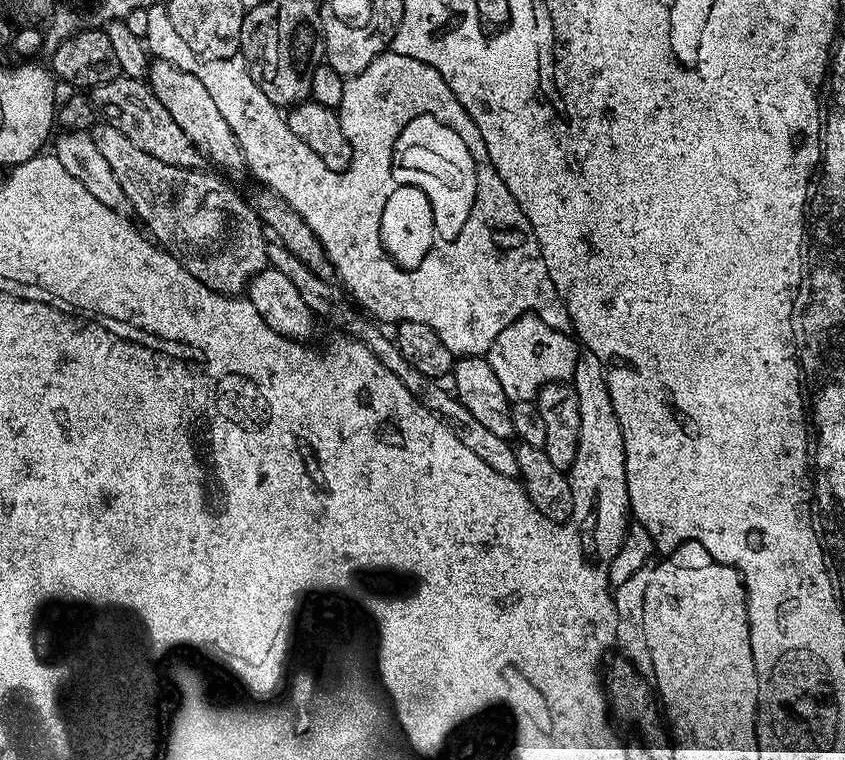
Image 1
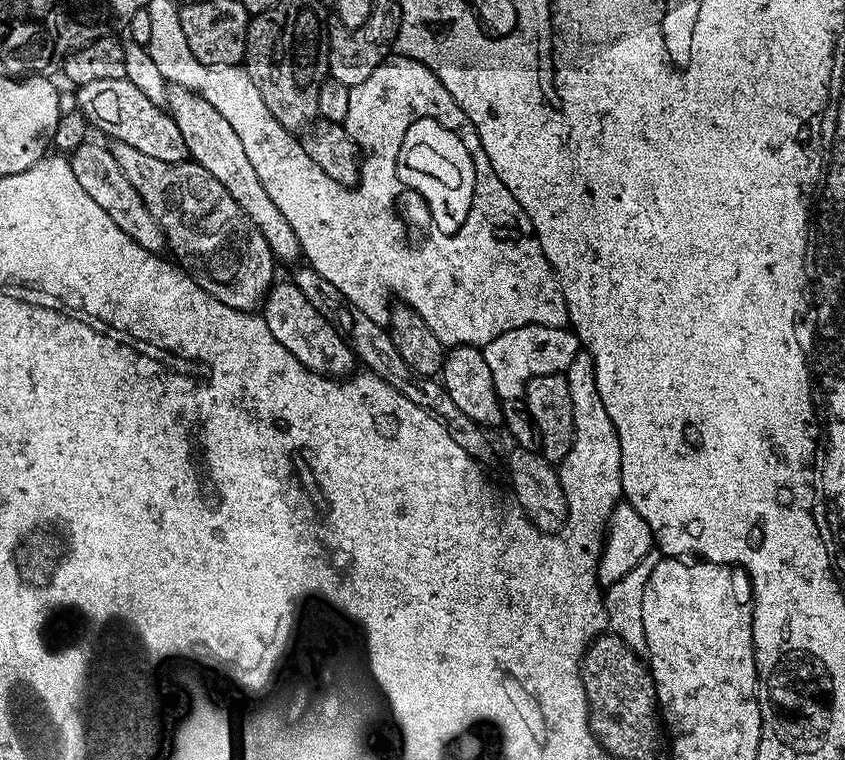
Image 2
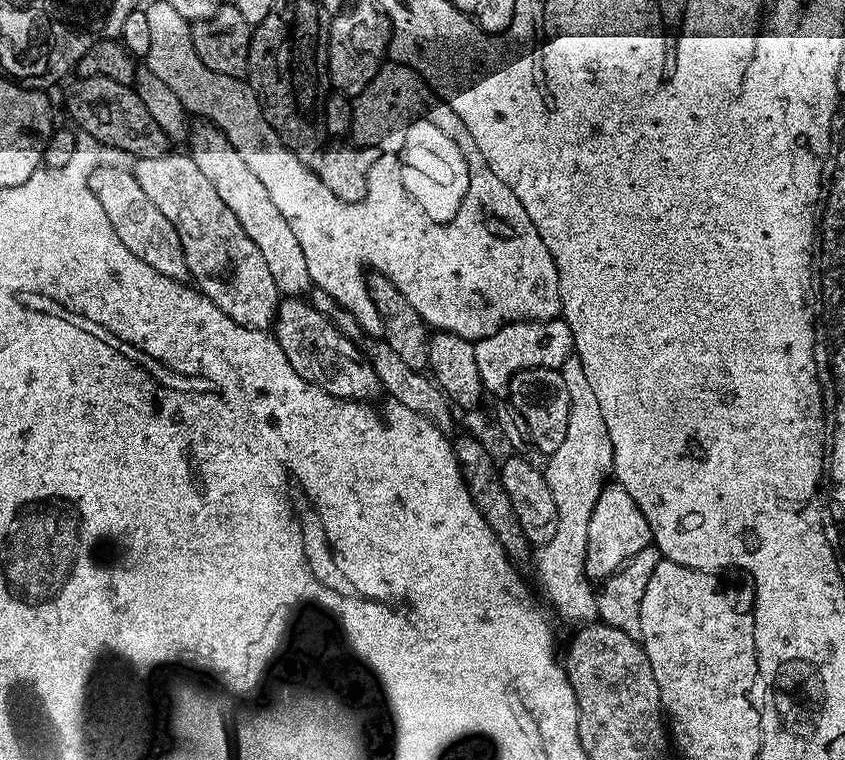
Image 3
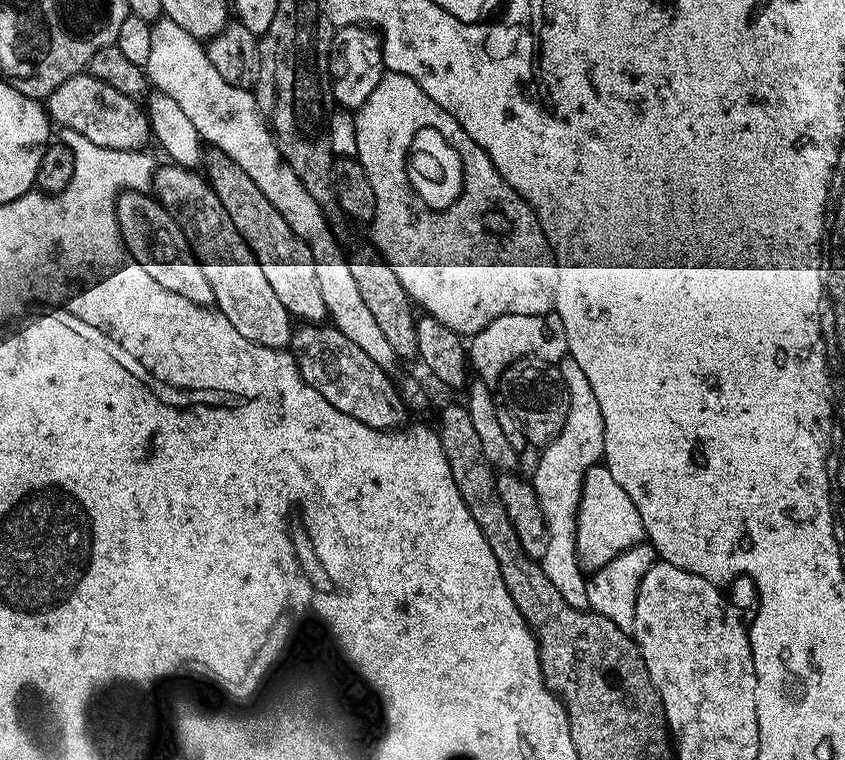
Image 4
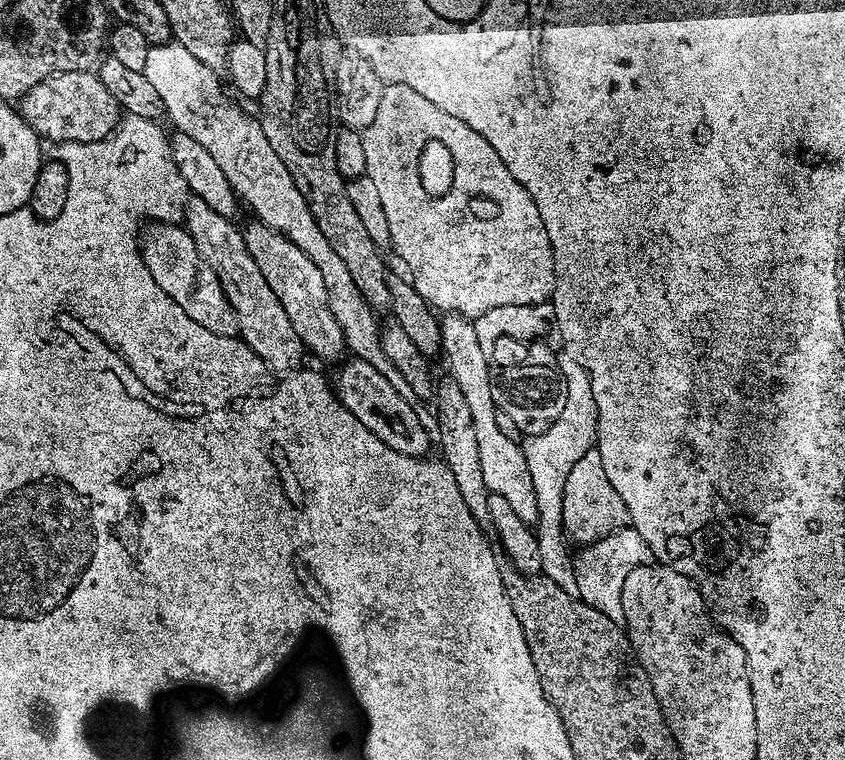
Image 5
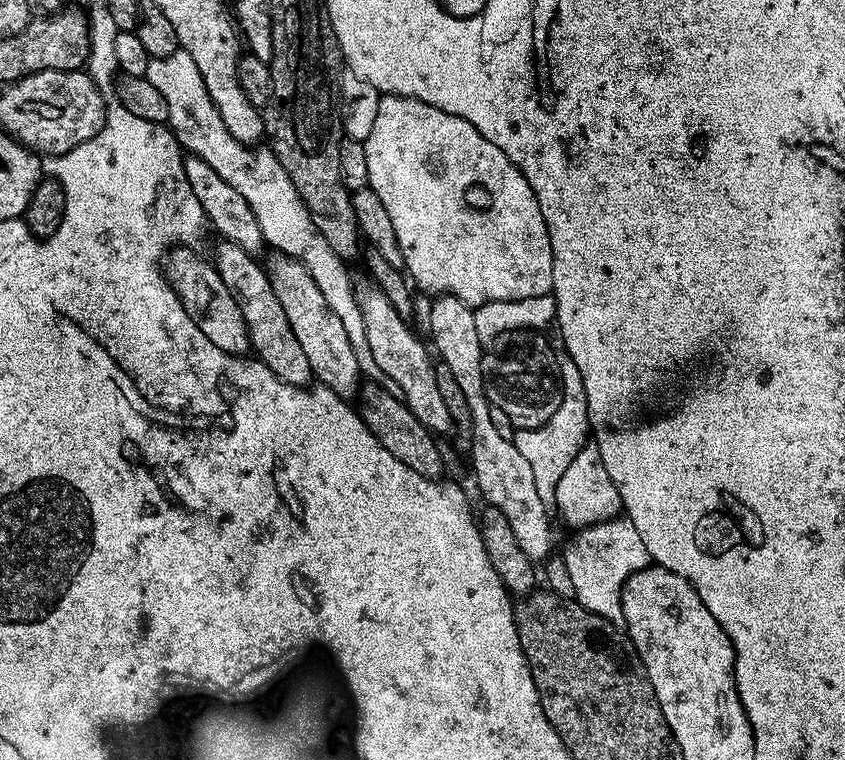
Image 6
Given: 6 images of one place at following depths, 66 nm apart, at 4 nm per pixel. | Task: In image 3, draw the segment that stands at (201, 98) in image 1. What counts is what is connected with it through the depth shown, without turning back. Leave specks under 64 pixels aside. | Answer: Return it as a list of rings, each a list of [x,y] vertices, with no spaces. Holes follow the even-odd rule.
[[[211,122],[196,123],[200,124],[193,123],[190,128],[190,155],[194,166],[198,166],[202,175],[214,185],[222,202],[226,202],[226,207],[234,213],[234,218],[238,218],[242,230],[250,234],[250,242],[262,250],[262,258],[266,261],[270,274],[274,274],[276,289],[285,297],[303,297],[313,283],[314,273],[308,268],[308,256],[302,254],[299,235],[292,229],[292,224],[286,222],[284,209],[274,205],[268,185],[262,182],[258,174],[254,174],[250,166],[246,166],[242,154],[234,150],[224,131]]]

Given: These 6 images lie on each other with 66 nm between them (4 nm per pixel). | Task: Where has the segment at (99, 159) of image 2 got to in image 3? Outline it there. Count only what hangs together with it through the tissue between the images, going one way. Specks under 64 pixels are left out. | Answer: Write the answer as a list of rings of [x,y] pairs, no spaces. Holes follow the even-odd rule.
[[[122,166],[102,167],[92,170],[88,175],[88,185],[98,198],[106,218],[110,218],[110,226],[114,226],[114,234],[122,238],[122,246],[134,254],[134,258],[142,258],[146,266],[158,270],[166,278],[184,280],[188,276],[186,266],[186,254],[182,250],[182,238],[178,238],[178,230],[170,226],[162,210],[150,202],[142,186],[138,186],[135,175],[131,171],[126,172]]]

